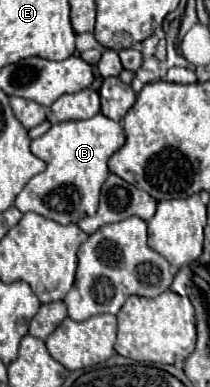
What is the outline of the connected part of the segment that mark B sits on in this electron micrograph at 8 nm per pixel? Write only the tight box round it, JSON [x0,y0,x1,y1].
[16,113,126,225]

